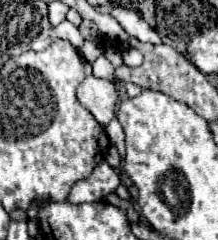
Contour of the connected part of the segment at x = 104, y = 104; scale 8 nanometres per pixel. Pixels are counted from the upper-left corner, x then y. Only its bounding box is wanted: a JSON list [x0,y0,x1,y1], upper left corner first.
[78,60,118,126]

